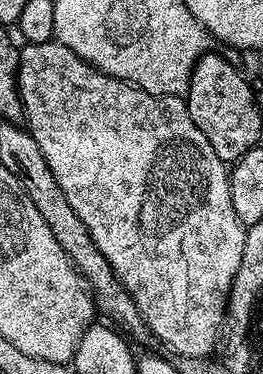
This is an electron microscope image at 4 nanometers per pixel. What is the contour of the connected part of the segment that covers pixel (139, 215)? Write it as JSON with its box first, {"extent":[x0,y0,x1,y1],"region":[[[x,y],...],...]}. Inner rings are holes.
{"extent":[18,41,247,357],"region":[[[59,41],[48,43],[29,43],[21,46],[18,55],[18,97],[22,100],[22,116],[25,128],[30,130],[32,139],[36,139],[36,147],[44,151],[44,159],[48,167],[52,167],[52,175],[56,175],[56,183],[60,183],[60,191],[64,191],[68,203],[72,203],[72,211],[80,215],[84,227],[88,227],[88,235],[92,235],[92,243],[100,247],[100,255],[108,259],[112,271],[120,279],[120,283],[132,295],[136,307],[140,307],[140,315],[146,320],[146,328],[154,333],[178,357],[210,357],[215,352],[222,335],[222,321],[226,318],[226,304],[230,298],[230,288],[236,279],[236,271],[240,271],[240,257],[244,255],[244,239],[247,226],[236,219],[236,210],[232,208],[230,194],[230,174],[227,162],[212,151],[212,143],[204,139],[204,131],[192,123],[192,115],[188,115],[188,107],[182,97],[157,97],[148,91],[122,81],[119,77],[109,77],[101,73],[95,65],[89,65],[80,55],[76,55]]]}

